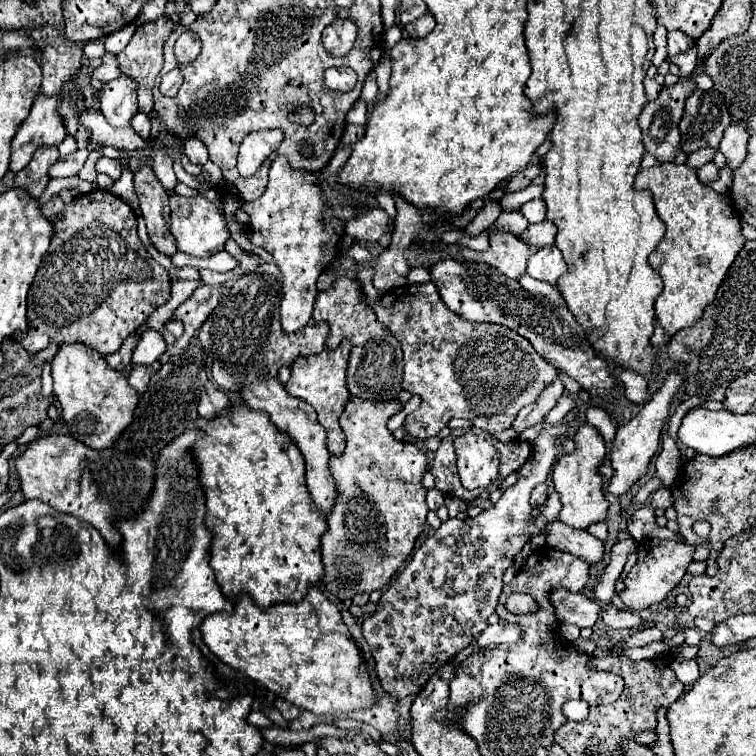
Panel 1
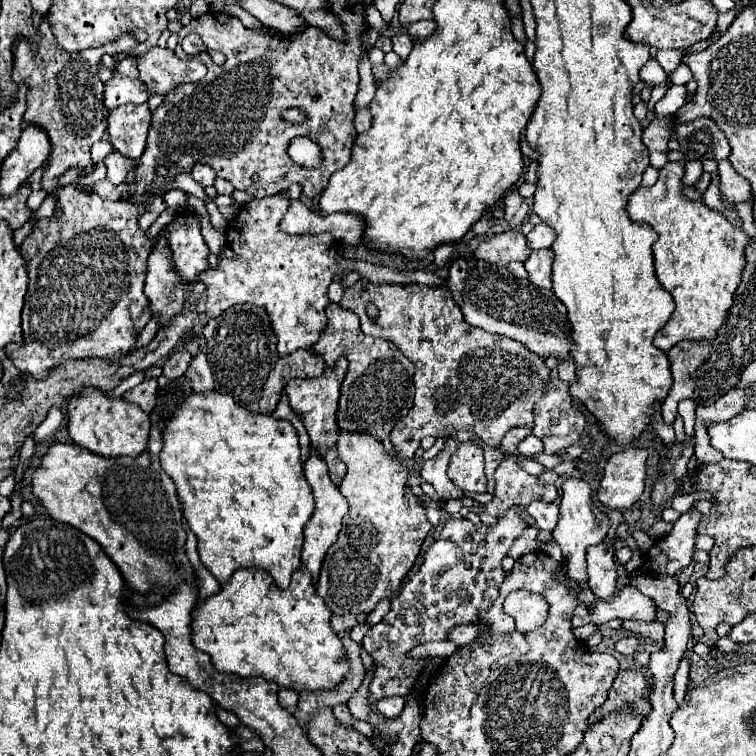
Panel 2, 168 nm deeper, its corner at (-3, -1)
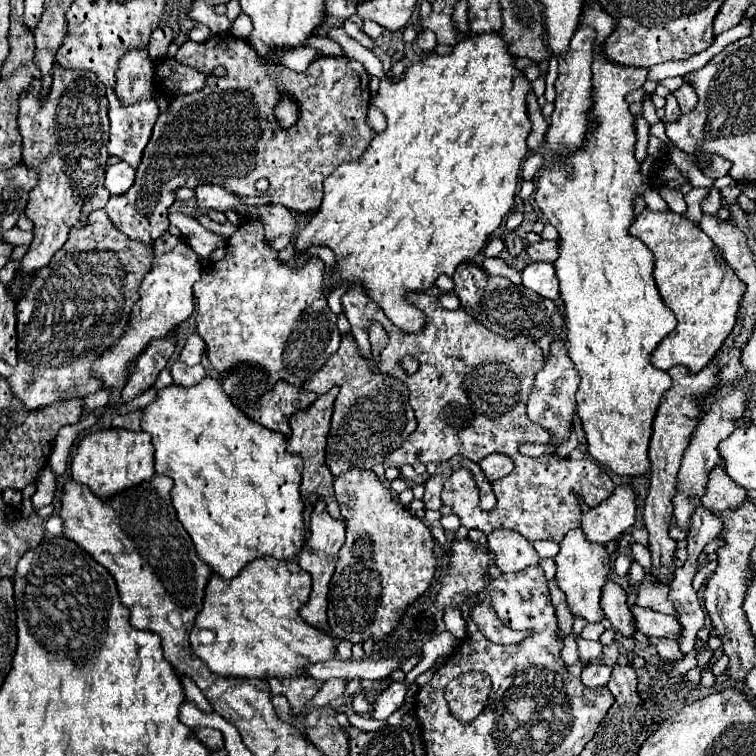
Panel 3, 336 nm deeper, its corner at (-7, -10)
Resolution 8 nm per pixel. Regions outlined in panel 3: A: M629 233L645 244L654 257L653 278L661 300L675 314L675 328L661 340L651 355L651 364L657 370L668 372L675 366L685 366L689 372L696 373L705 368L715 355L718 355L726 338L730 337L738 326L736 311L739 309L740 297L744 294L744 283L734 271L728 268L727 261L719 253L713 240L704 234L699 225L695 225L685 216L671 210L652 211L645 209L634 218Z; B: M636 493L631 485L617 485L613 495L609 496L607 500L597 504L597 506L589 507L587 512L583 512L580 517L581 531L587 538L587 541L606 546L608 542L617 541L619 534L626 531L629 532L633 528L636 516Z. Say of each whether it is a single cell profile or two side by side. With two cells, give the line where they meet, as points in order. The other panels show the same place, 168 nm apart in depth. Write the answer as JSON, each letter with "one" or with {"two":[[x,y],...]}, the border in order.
{"A":"one","B":"one"}

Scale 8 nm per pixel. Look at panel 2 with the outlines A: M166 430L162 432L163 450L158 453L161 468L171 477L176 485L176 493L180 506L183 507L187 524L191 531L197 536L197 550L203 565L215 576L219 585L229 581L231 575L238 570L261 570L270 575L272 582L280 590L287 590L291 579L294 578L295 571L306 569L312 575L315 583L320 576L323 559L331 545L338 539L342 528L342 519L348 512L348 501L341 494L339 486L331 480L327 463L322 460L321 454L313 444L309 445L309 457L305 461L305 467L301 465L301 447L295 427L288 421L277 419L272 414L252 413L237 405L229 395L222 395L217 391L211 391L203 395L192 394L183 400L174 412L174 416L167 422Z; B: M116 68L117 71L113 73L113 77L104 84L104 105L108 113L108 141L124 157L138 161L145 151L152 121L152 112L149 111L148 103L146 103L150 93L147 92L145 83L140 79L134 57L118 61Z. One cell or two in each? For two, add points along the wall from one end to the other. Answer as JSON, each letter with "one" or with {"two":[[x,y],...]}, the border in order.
{"A":{"two":[[304,468],[304,476],[310,486],[314,506],[303,529],[300,559],[304,567]]},"B":{"two":[[145,103],[122,105],[108,113]]}}

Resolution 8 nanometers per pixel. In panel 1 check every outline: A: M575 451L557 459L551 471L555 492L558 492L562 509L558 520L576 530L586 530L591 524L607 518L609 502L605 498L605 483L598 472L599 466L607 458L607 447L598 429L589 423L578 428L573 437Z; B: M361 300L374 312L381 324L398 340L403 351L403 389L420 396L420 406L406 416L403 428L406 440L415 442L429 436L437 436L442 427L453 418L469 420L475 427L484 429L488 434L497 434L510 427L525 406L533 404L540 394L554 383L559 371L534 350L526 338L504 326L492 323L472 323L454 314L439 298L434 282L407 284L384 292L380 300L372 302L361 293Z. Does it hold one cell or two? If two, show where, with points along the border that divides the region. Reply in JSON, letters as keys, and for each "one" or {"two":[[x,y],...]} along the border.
{"A":"one","B":"one"}

